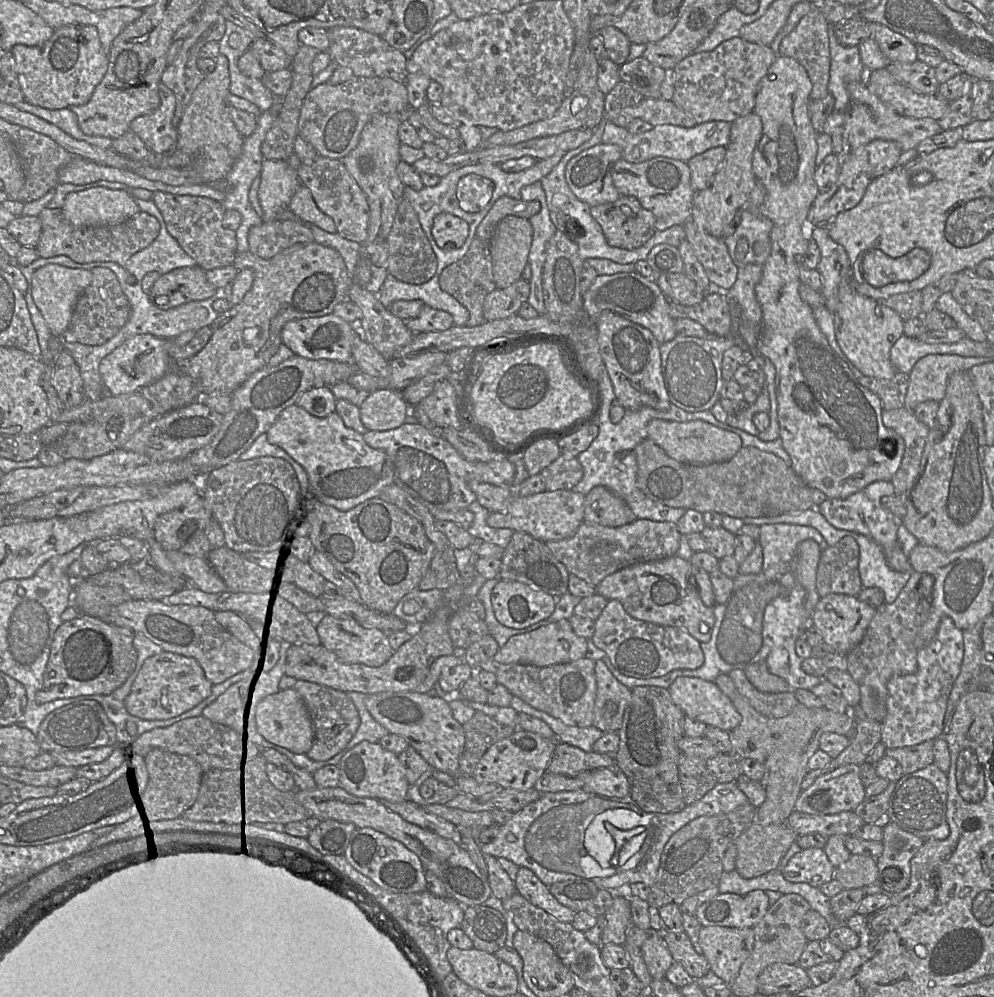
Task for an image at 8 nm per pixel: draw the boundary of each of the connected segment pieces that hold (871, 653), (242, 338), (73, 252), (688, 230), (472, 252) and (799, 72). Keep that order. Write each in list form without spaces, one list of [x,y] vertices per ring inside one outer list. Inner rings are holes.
[[[911,571],[911,576],[896,600],[884,603],[876,613],[862,640],[846,655],[847,672],[860,688],[859,707],[866,718],[882,723],[887,713],[888,681],[895,675],[914,674],[918,670],[917,653],[914,645],[921,616],[918,614],[920,601],[919,586],[922,574]]]
[[[315,241],[297,243],[270,259],[260,258],[250,251],[237,253],[233,265],[238,271],[249,268],[254,272],[251,288],[238,304],[218,315],[210,326],[211,338],[200,352],[188,359],[172,361],[175,368],[201,382],[203,396],[232,393],[252,373],[267,365],[282,343],[281,330],[287,322],[333,313],[335,306],[348,298],[348,290],[353,282],[340,253]]]
[[[48,207],[38,217],[42,224],[41,236],[36,246],[39,257],[64,255],[78,263],[108,261],[123,265],[136,252],[150,245],[160,229],[158,220],[142,211],[114,226],[74,226],[65,217],[62,209]]]
[[[692,219],[684,225],[685,239],[691,245],[712,284],[710,292],[728,292],[737,279],[735,266],[722,237],[699,230]]]
[[[508,196],[499,198],[477,227],[475,237],[467,253],[457,262],[445,267],[441,272],[439,277],[440,288],[453,296],[469,311],[469,319],[466,326],[475,327],[485,322],[483,316],[485,297],[497,288],[494,281],[490,254],[491,240],[497,225],[506,216],[512,215],[529,219],[539,211],[540,203],[538,201],[516,200]]]
[[[779,54],[769,67],[766,75],[759,82],[755,95],[755,106],[753,112],[755,112],[762,121],[762,136],[752,155],[752,170],[757,182],[761,183],[766,191],[766,196],[760,207],[759,213],[768,218],[773,224],[770,232],[770,253],[763,263],[762,277],[755,287],[756,299],[762,311],[761,333],[756,347],[758,354],[769,359],[776,371],[775,388],[778,404],[779,434],[783,448],[790,456],[792,469],[811,489],[817,489],[823,492],[827,498],[844,499],[856,492],[861,491],[872,482],[879,480],[891,481],[892,477],[899,469],[903,459],[905,441],[898,433],[884,425],[882,421],[882,413],[884,409],[879,396],[861,385],[847,364],[833,351],[826,337],[820,331],[816,323],[813,315],[813,309],[801,299],[799,294],[799,286],[801,284],[799,279],[800,257],[807,251],[808,243],[810,241],[806,219],[815,198],[820,193],[814,180],[818,134],[814,130],[809,116],[811,90],[812,82],[805,68],[795,59]]]

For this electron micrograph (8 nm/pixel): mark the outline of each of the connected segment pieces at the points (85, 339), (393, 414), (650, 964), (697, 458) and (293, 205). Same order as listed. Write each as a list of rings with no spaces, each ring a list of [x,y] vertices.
[[[94,267],[89,286],[79,296],[71,320],[66,330],[55,336],[62,343],[81,343],[84,345],[101,345],[112,338],[128,321],[131,306],[122,291],[116,275],[108,268]]]
[[[379,389],[370,392],[359,406],[360,419],[367,430],[387,431],[405,423],[408,403],[401,392]]]
[[[649,932],[649,937],[641,946],[641,951],[652,979],[665,978],[674,961],[664,942],[662,932]]]
[[[652,419],[647,426],[647,433],[648,439],[663,449],[669,457],[690,465],[727,462],[742,448],[742,441],[738,435],[703,421],[679,423]]]
[[[300,185],[292,196],[288,209],[301,221],[311,223],[329,233],[336,233],[334,221],[316,205],[310,190]]]

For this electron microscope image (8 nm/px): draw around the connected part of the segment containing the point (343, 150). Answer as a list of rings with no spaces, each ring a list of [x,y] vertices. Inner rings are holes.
[[[359,77],[337,85],[319,84],[311,88],[301,107],[298,135],[311,144],[319,156],[342,160],[358,144],[367,122],[376,114],[405,115],[408,94],[405,83],[387,77]]]

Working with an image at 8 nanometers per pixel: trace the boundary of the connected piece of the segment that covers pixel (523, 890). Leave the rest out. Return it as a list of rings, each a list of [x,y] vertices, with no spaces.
[[[520,866],[514,882],[517,892],[554,918],[570,923],[575,919],[577,912],[561,904],[550,892],[549,886],[543,883],[529,868]]]

